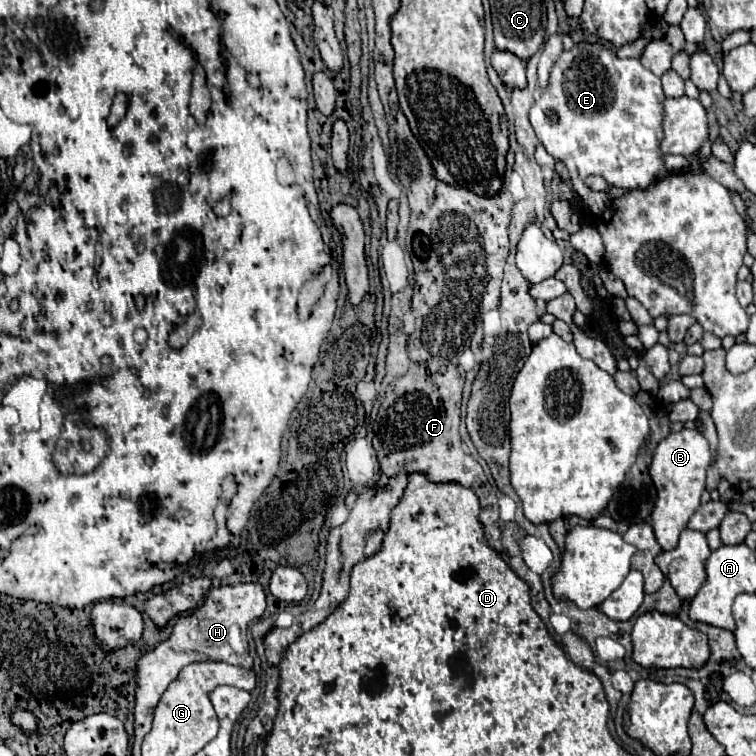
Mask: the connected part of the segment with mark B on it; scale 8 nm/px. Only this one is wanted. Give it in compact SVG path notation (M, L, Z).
M698 430L670 432L656 448L650 476L658 490L658 500L650 514L650 524L654 528L656 540L662 550L672 550L678 544L680 532L686 528L690 516L700 508L700 496L706 490L706 470L710 466L710 446L708 440Z

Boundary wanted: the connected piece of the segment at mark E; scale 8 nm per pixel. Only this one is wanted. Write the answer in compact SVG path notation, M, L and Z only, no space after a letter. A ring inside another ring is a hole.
M576 44L572 50L562 52L550 72L550 84L546 92L536 100L530 110L530 122L548 154L568 166L572 186L580 184L578 192L584 198L584 208L588 214L600 216L604 200L596 192L590 192L586 186L582 186L586 176L598 174L608 182L608 186L624 190L646 190L668 174L664 166L664 154L660 150L664 100L666 96L662 92L660 78L648 68L644 68L642 62L636 58L618 58L614 52L598 44Z

